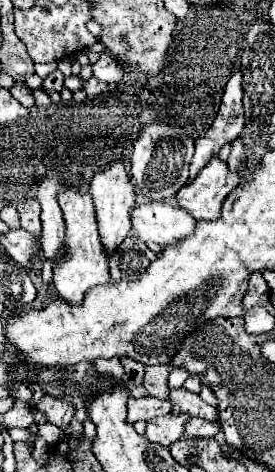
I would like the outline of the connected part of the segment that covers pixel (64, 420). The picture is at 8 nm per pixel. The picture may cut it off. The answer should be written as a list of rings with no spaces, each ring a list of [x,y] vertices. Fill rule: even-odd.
[[[42,397],[36,405],[36,409],[46,417],[48,423],[60,427],[60,429],[66,429],[70,425],[70,419],[74,415],[74,407],[62,399],[56,399],[56,397]]]

